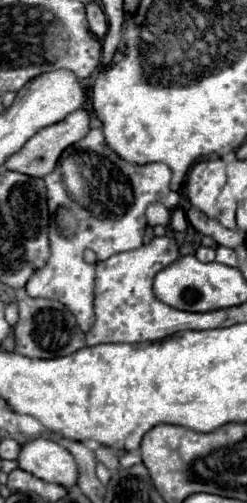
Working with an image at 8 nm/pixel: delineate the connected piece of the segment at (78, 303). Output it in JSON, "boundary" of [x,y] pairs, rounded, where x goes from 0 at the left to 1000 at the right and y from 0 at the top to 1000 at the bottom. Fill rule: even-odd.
{"boundary":[[[381,254],[332,274],[324,282],[291,286],[275,298],[259,298],[251,318],[227,326],[227,334],[178,354],[186,382],[194,382],[194,421],[211,429],[211,445],[194,449],[194,473],[202,473],[202,517],[178,533],[154,533],[138,549],[105,565],[105,581],[130,592],[194,592],[235,596],[283,612],[283,620],[308,632],[308,644],[332,660],[356,660],[381,644],[381,620],[372,620],[372,596],[381,596],[381,525],[340,521],[340,497],[372,493],[397,509],[397,517],[429,517],[478,501],[518,501],[579,487],[583,461],[591,457],[591,433],[583,417],[615,402],[656,402],[696,419],[721,412],[729,386],[688,378],[688,354],[696,338],[672,326],[518,326],[486,318],[421,282],[413,258]]]}

